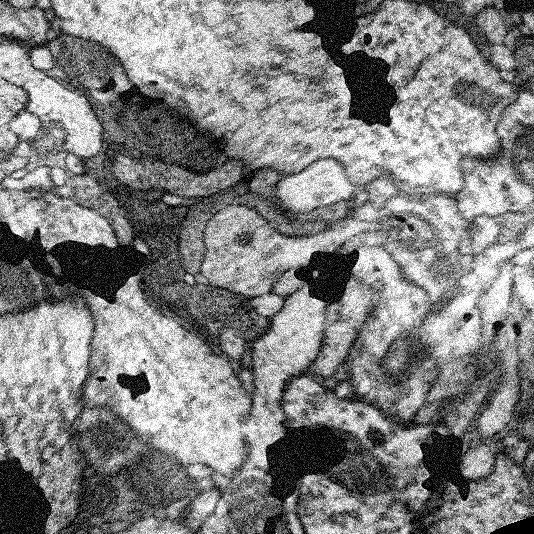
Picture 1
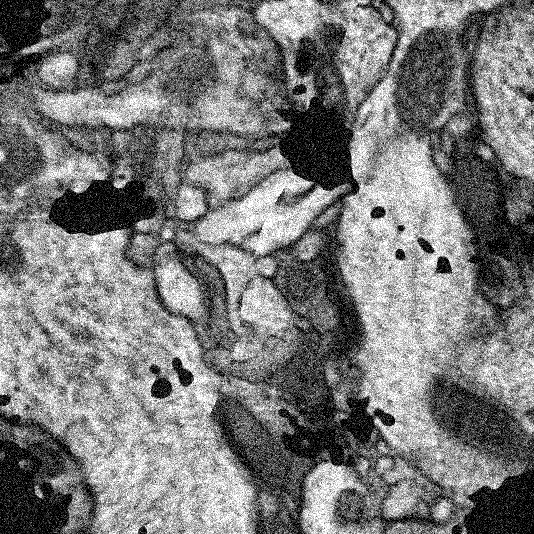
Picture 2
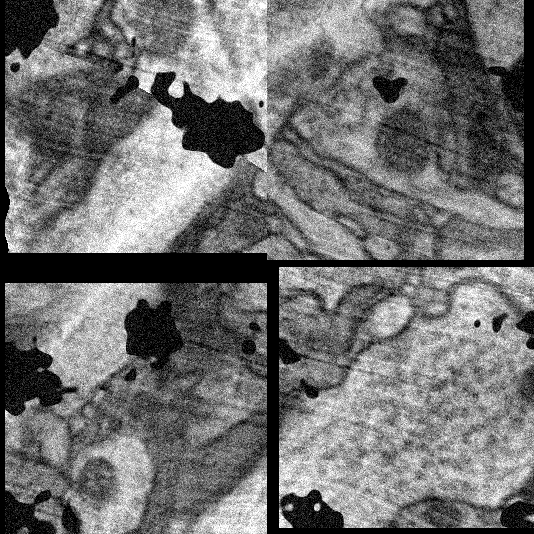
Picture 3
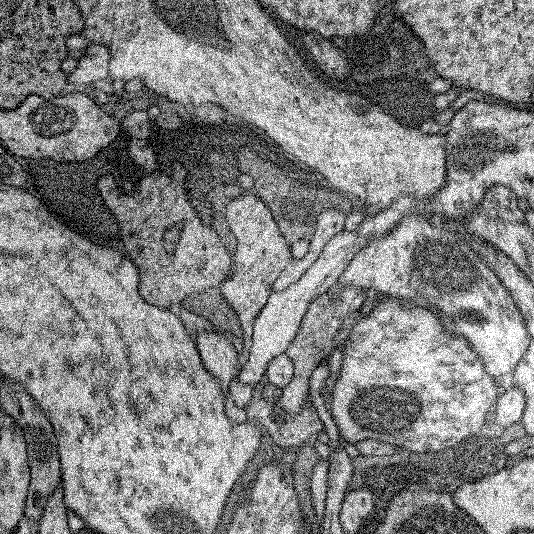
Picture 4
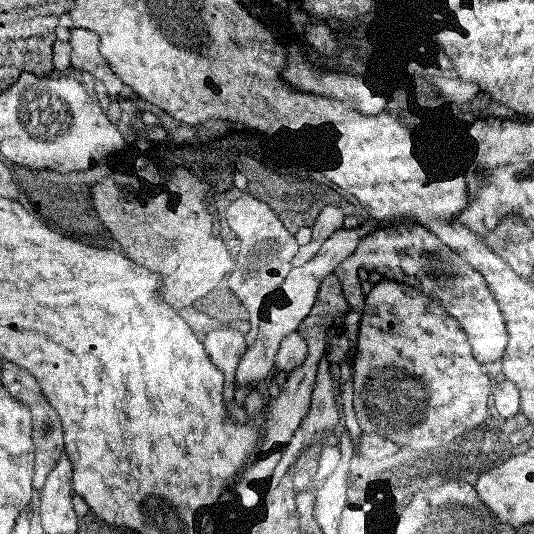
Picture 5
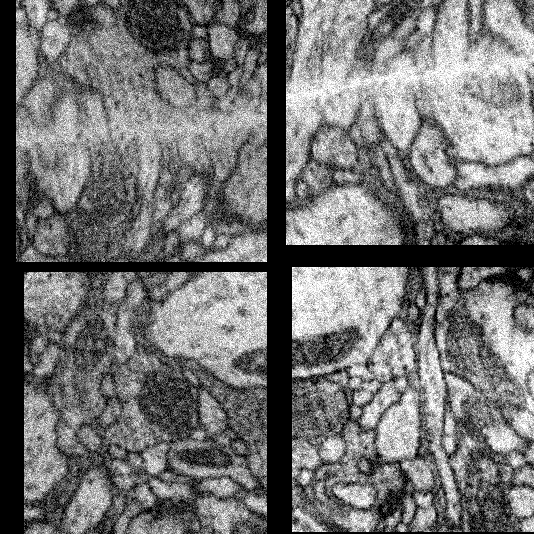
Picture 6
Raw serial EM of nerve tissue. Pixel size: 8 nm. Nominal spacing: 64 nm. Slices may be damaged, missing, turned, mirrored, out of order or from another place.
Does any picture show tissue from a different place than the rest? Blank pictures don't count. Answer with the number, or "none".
6

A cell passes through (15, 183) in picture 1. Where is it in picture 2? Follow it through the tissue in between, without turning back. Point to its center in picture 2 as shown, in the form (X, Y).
(400, 470)

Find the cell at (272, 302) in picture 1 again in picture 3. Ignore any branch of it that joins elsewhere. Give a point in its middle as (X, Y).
(275, 224)

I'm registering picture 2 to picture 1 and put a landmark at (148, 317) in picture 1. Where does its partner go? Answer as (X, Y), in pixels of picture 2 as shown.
(368, 313)

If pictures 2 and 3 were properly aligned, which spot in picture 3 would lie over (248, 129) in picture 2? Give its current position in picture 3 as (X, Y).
(328, 149)

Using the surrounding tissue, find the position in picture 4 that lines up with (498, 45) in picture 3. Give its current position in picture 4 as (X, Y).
(484, 498)

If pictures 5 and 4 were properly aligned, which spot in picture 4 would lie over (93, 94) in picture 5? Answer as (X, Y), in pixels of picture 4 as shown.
(99, 99)

